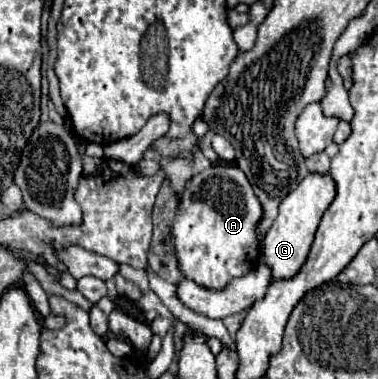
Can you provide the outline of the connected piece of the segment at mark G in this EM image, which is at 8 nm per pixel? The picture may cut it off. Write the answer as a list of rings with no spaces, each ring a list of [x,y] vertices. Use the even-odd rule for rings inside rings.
[[[308,174],[300,184],[286,194],[286,198],[280,202],[278,216],[272,224],[272,228],[264,236],[264,248],[260,252],[260,262],[268,264],[272,268],[272,278],[292,278],[298,274],[302,264],[308,258],[308,250],[312,246],[318,222],[324,214],[324,210],[332,204],[332,198],[336,198],[336,182],[330,174]]]

